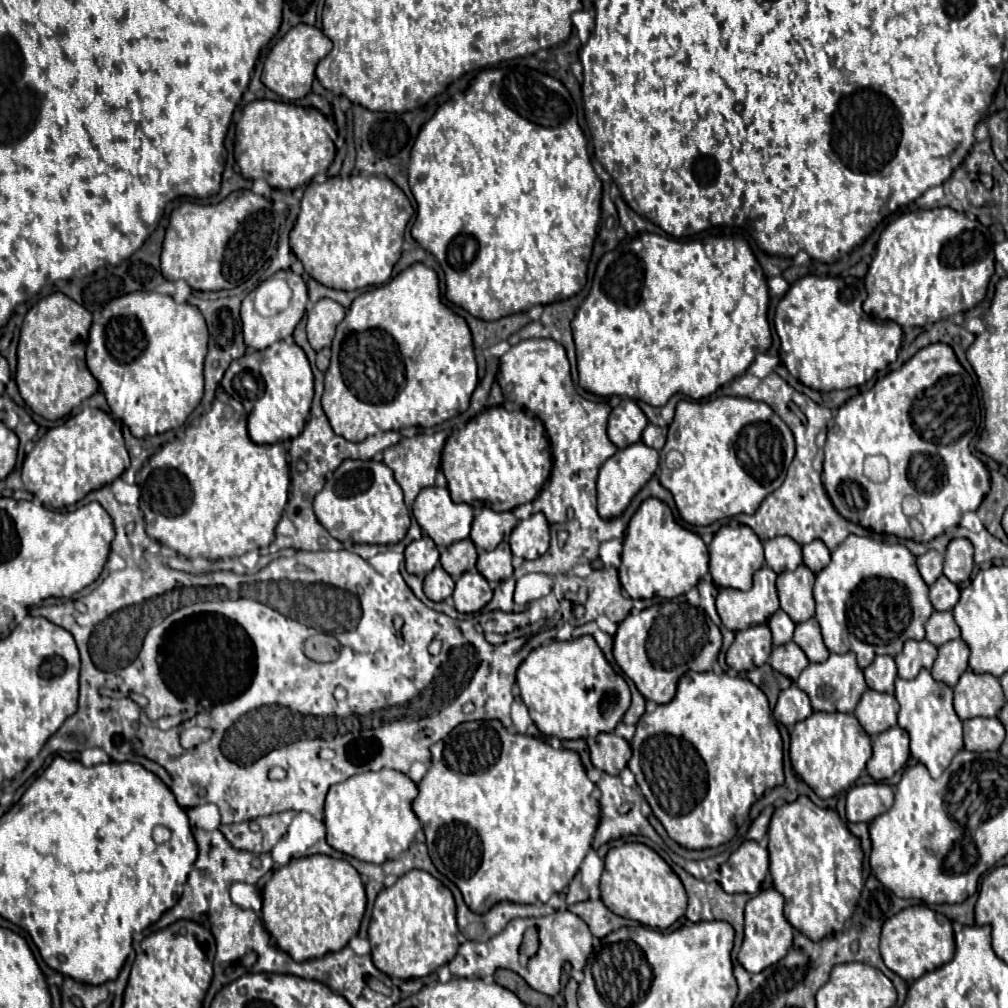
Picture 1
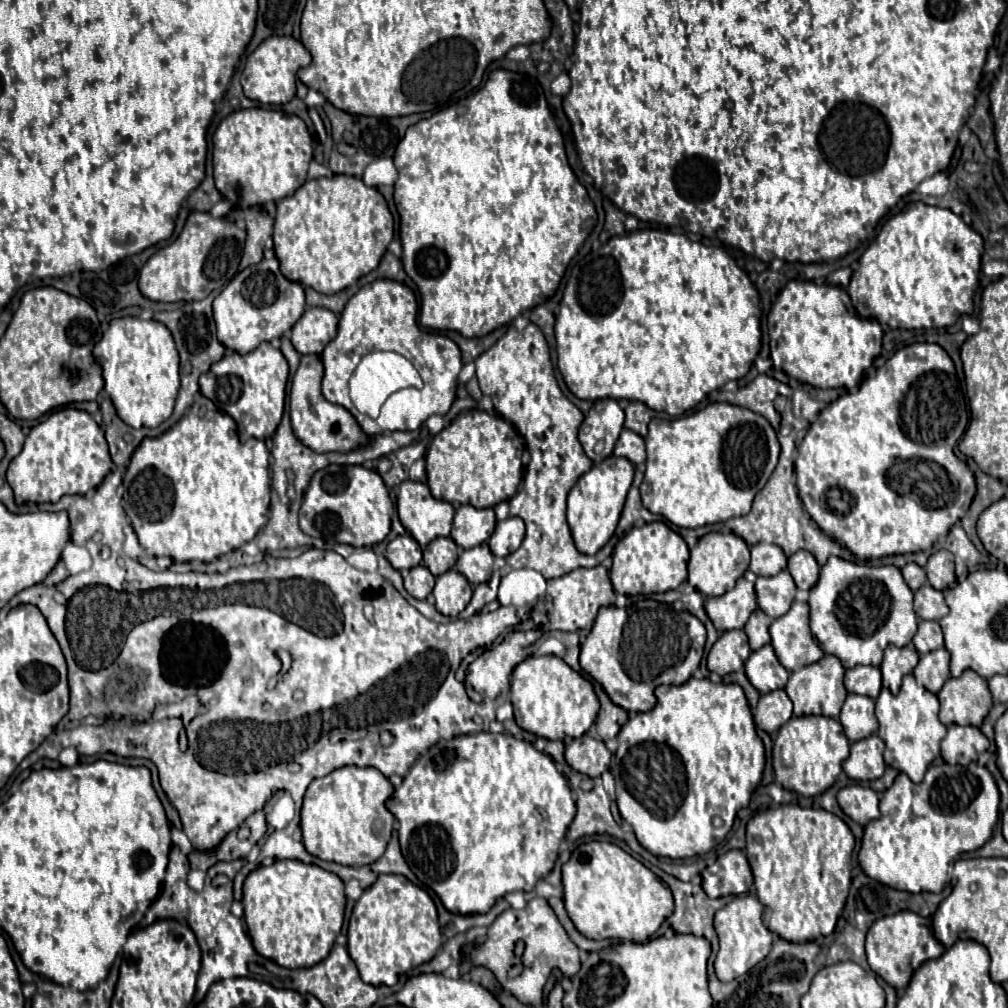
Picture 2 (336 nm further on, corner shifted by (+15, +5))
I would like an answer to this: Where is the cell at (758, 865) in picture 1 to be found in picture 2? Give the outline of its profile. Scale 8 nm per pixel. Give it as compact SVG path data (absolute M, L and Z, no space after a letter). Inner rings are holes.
M729 850L723 856L717 858L721 870L719 870L719 890L717 896L737 896L745 894L749 886L753 884L753 874L749 868L749 862L745 858L745 852L741 850Z

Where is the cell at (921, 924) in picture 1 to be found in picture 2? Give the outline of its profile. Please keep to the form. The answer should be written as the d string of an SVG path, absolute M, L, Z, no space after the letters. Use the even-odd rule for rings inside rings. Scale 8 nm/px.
M897 912L893 916L885 916L873 922L867 932L867 962L875 974L879 974L889 986L893 986L899 994L905 992L905 984L909 984L913 972L925 962L941 956L945 948L935 940L929 922L915 912Z

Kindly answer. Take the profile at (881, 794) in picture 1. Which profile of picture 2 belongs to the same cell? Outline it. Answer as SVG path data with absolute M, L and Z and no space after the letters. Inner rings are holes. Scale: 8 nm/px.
M859 784L841 788L837 794L837 802L839 802L841 810L861 826L865 826L871 820L877 820L881 816L879 814L879 794L871 788L859 786Z

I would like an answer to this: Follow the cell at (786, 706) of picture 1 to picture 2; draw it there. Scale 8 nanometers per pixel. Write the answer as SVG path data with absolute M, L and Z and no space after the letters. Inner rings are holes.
M773 690L759 698L755 710L755 724L757 728L773 734L777 732L793 714L793 706L785 690Z

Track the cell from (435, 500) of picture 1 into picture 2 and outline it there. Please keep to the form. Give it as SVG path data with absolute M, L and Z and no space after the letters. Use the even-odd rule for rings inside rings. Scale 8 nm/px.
M405 480L397 492L397 512L405 530L425 548L431 540L449 536L453 524L453 506L435 500L427 484Z

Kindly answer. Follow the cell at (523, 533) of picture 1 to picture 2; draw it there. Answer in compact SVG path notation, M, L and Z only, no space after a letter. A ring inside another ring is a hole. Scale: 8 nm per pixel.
M507 518L497 522L493 536L489 538L489 548L495 556L509 556L515 552L525 536L525 524L521 518Z

